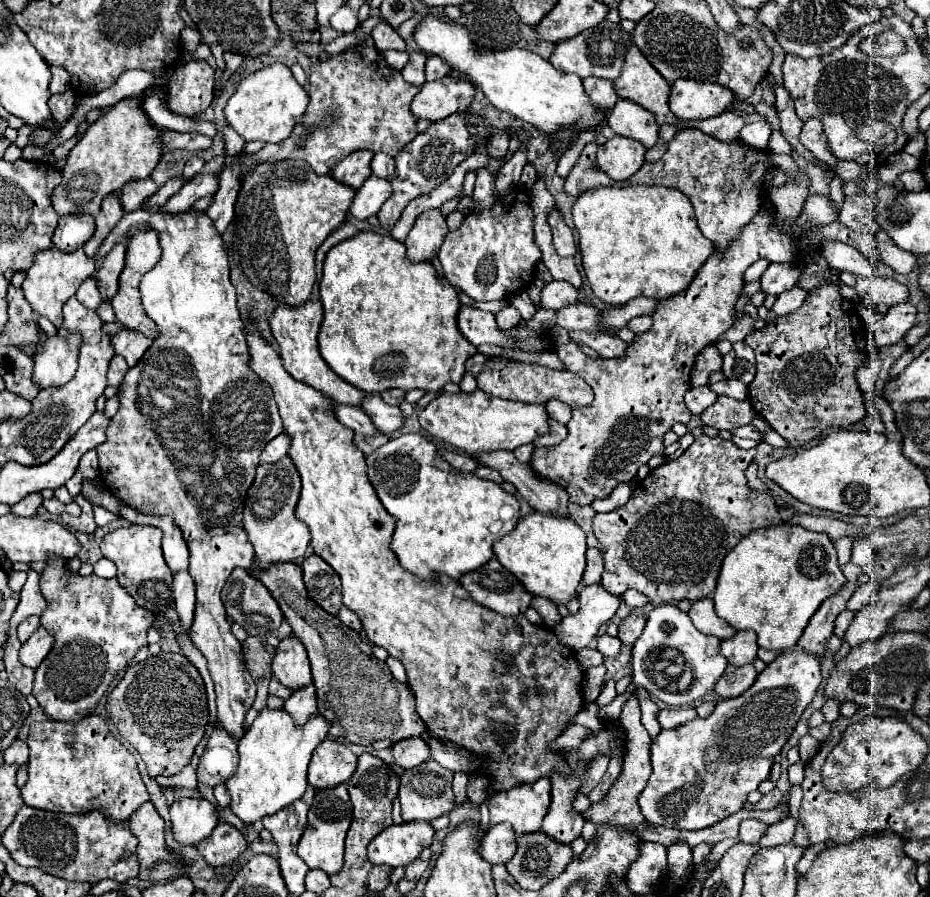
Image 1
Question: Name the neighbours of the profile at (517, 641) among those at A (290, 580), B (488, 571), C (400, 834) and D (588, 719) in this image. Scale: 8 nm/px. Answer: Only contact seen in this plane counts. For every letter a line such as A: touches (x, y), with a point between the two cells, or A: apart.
A: touches (416, 709)
B: touches (486, 606)
C: apart
D: touches (573, 716)

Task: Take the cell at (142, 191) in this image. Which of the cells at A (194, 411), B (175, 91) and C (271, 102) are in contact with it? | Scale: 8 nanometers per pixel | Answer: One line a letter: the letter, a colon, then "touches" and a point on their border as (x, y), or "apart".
A: touches (134, 210)
B: apart
C: apart

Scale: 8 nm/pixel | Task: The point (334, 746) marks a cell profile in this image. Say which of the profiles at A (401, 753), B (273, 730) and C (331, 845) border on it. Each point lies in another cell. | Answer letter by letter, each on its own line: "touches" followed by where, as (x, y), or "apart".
A: apart
B: touches (310, 759)
C: touches (331, 786)

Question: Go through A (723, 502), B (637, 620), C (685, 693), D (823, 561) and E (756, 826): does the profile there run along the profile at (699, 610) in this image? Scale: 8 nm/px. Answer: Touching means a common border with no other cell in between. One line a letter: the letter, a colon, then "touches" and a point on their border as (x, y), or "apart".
A: touches (702, 599)
B: apart
C: touches (701, 630)
D: touches (720, 616)
E: apart

